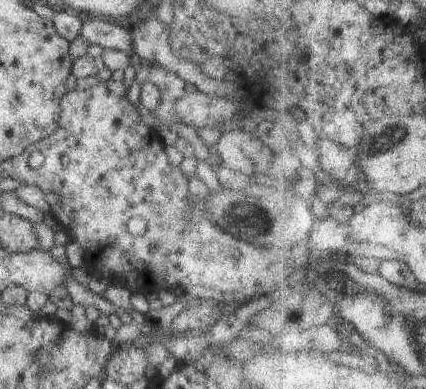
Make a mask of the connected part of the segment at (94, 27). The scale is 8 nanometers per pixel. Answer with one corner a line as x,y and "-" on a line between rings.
88,20
81,23
81,35
84,41
96,43
105,50
114,50
132,54
132,34
119,26
102,20

